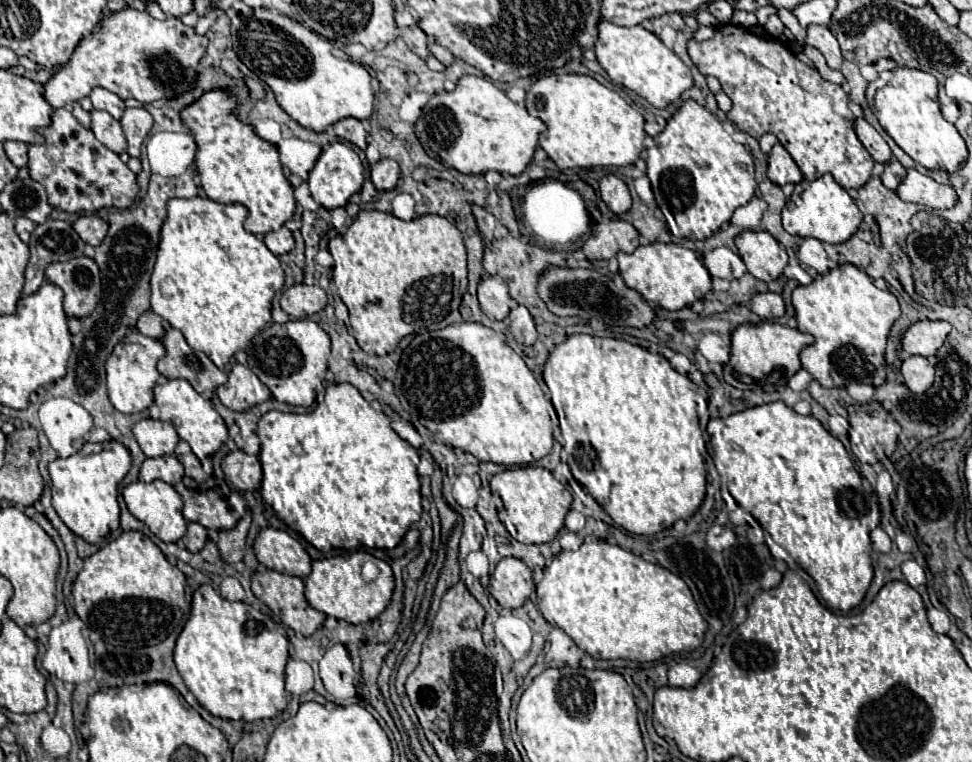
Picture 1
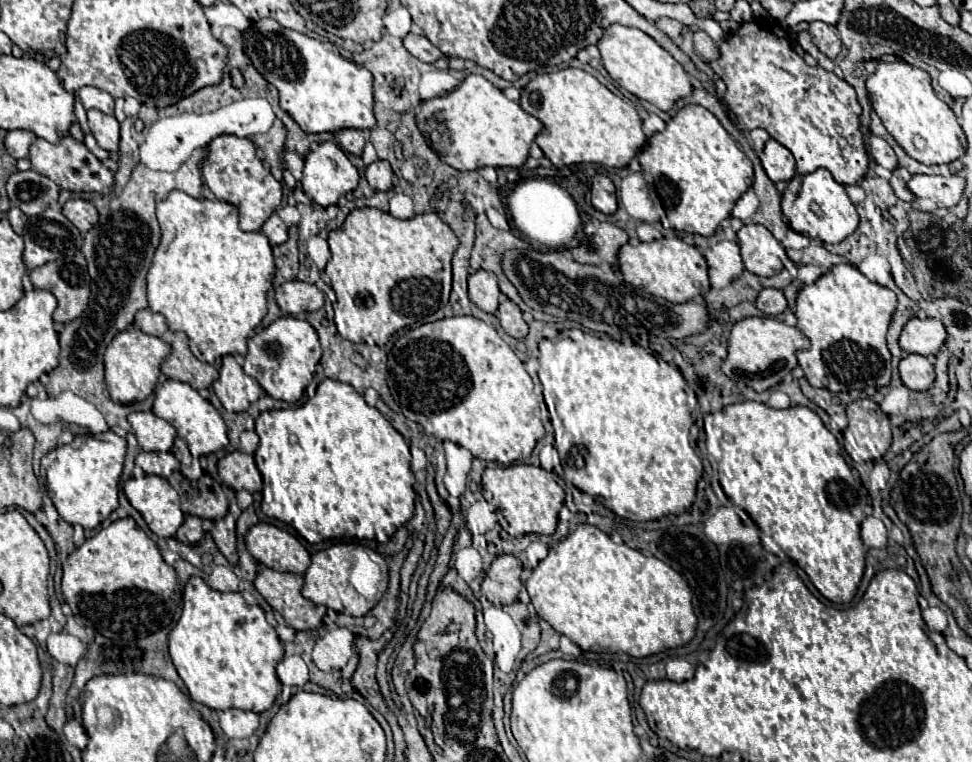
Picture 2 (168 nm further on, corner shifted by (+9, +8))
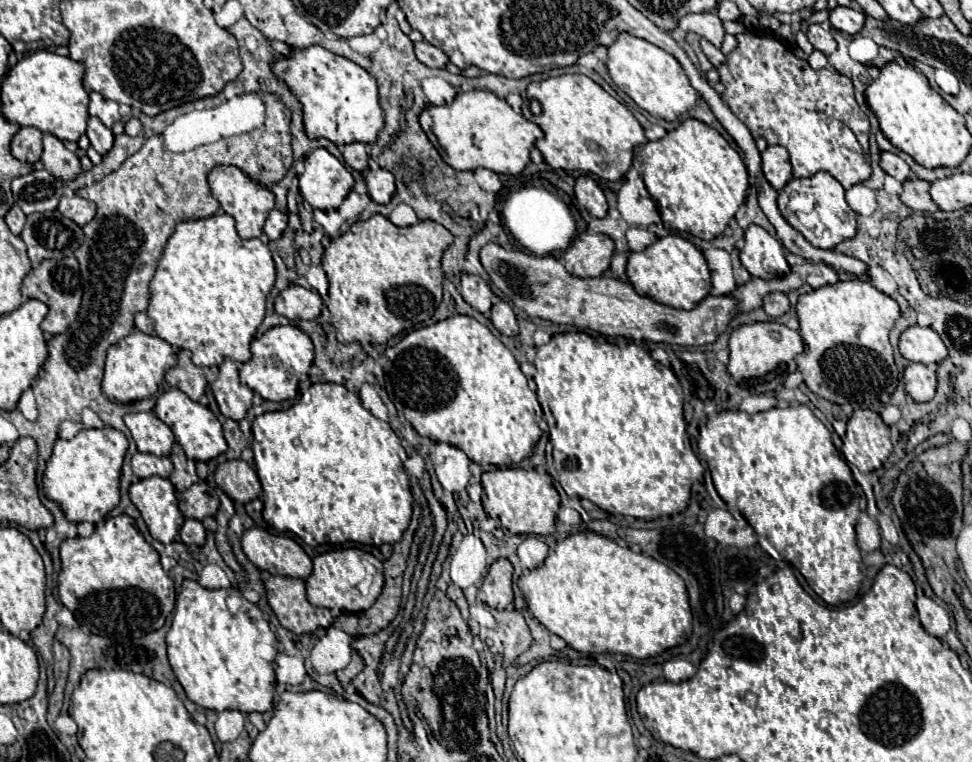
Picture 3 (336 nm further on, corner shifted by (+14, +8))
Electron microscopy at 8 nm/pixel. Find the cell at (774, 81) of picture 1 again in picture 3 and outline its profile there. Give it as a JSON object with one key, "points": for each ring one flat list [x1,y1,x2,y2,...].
{"points":[[744,33,736,37,738,47,726,57,726,63,718,67,720,81,726,87,722,101,750,129,752,137,754,139,764,137,768,145,786,147,790,153,790,163,794,167,794,177,812,177,818,171,826,171,834,179,838,179,844,189,850,189,852,185,870,179,872,175,868,163,870,121,854,99,852,81,846,75,840,75,838,71,830,69,814,71,806,61,786,51,784,43,772,35]]}

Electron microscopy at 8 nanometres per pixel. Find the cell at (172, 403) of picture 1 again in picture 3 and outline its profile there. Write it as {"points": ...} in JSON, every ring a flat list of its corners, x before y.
{"points":[[170,389,162,397,158,397,154,413,160,417,160,421,164,421,172,429,184,453,194,461,210,461,228,449,224,435,222,435,222,425,216,419,216,415,208,407,202,407,200,403,192,401,180,389]]}

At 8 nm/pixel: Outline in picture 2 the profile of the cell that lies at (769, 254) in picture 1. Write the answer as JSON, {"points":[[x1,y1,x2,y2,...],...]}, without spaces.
{"points":[[743,225,737,231,737,243,747,271,759,277,773,277,785,267,785,247,763,225]]}

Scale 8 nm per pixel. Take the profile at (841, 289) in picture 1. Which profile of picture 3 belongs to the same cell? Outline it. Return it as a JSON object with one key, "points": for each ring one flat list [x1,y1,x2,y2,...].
{"points":[[852,279,840,281,836,285,826,285,802,295,798,299,796,311,800,319,800,335,806,343,804,353,796,357,796,363,798,371,804,375,806,387,818,397,828,399,836,405,850,403,856,407,868,407,868,403,874,399,882,401,882,405,888,405,890,395,900,383,898,367,894,365,892,345,888,341,888,333,894,327,894,321,900,317,898,303,886,293,878,291,872,283,864,279]]}

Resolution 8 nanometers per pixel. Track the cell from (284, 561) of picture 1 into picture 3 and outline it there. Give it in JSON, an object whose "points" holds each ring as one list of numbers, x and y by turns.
{"points":[[252,527,242,535,242,549,258,569,270,575,298,579,312,575,312,559,292,537,272,535,262,527]]}

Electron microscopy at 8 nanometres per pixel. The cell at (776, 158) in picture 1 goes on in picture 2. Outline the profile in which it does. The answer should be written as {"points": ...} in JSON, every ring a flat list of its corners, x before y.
{"points":[[769,139,765,143,761,163,773,183,775,181,789,181,795,175,795,159,793,159,791,151,785,149,781,143,777,143,775,139]]}

